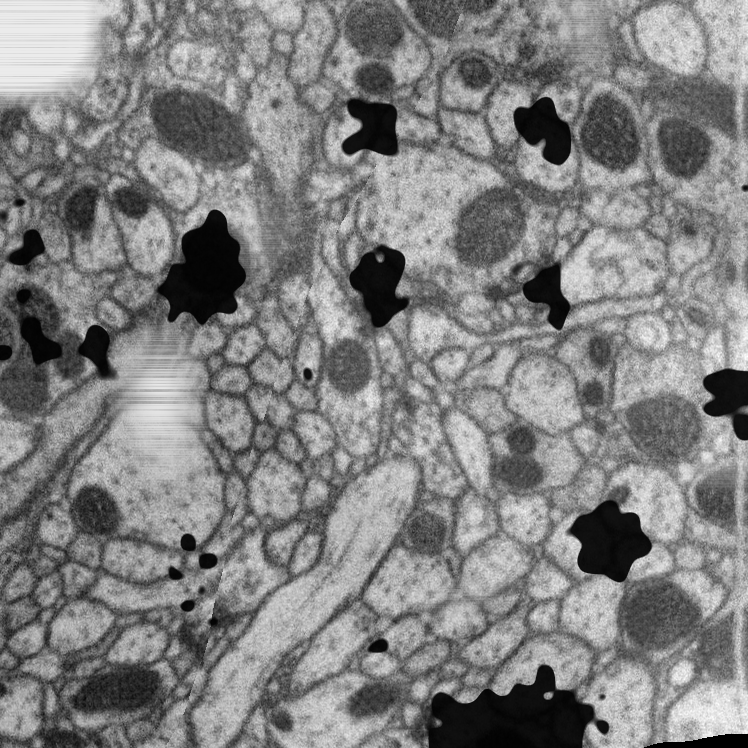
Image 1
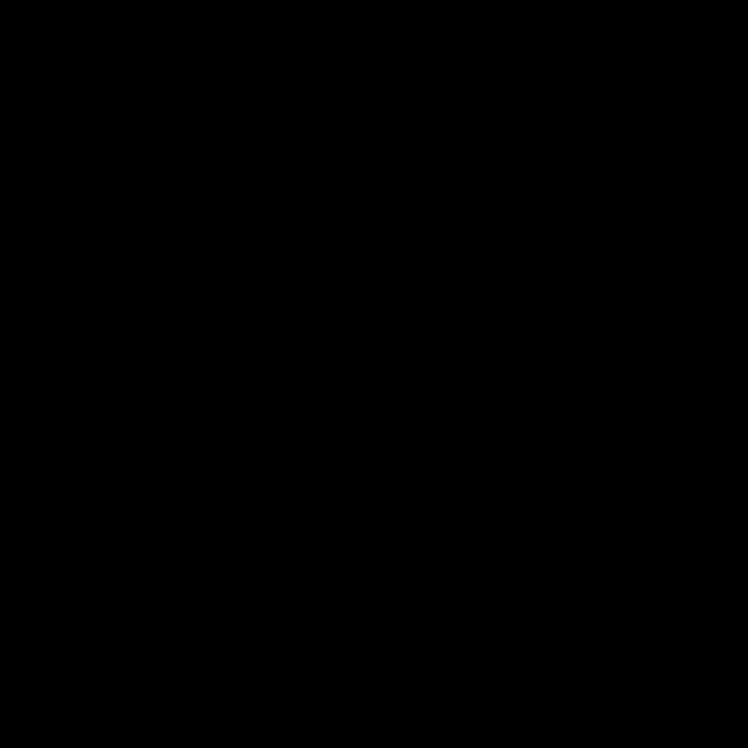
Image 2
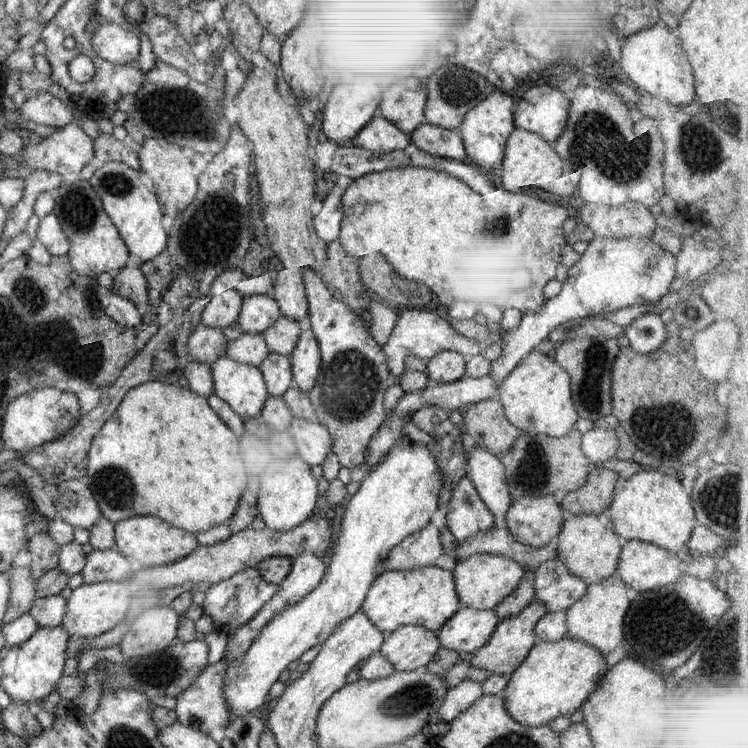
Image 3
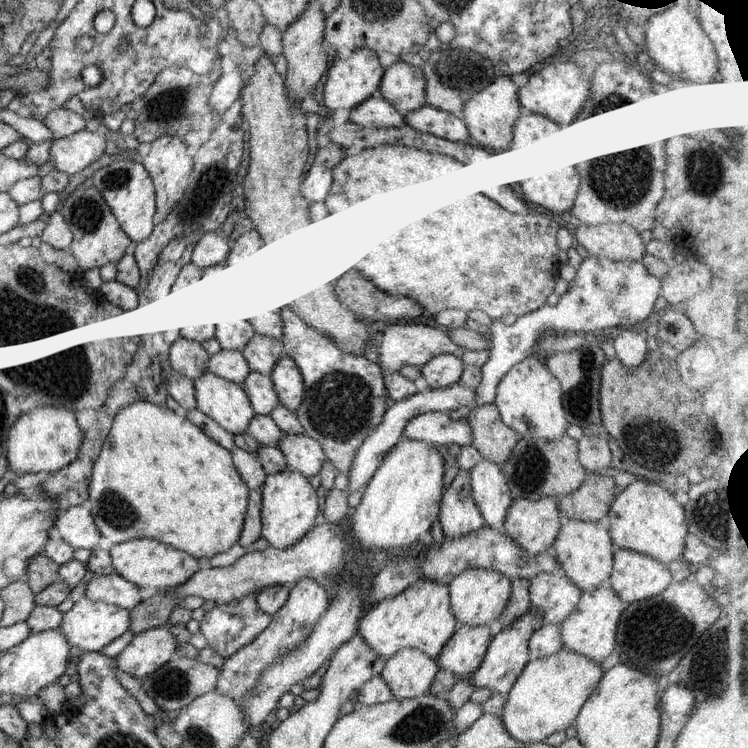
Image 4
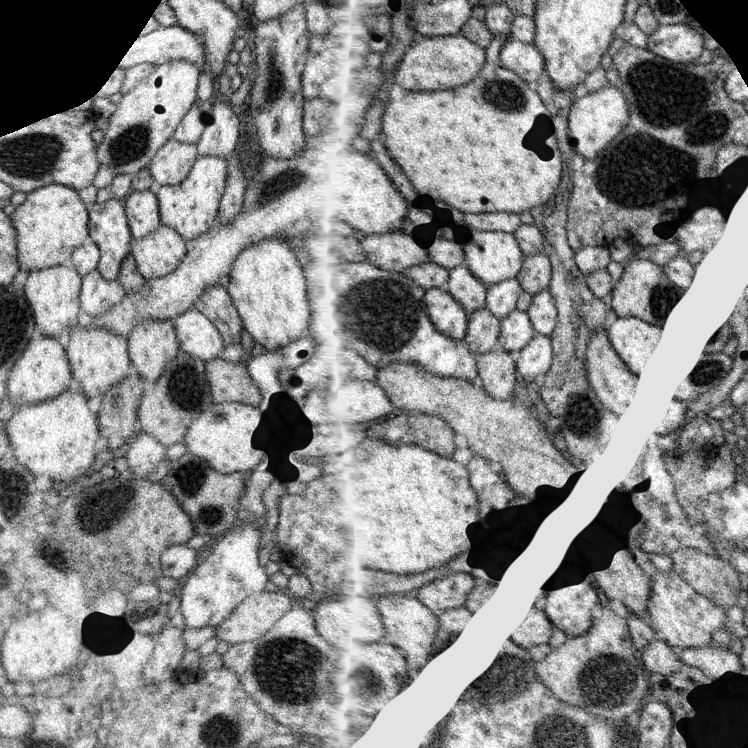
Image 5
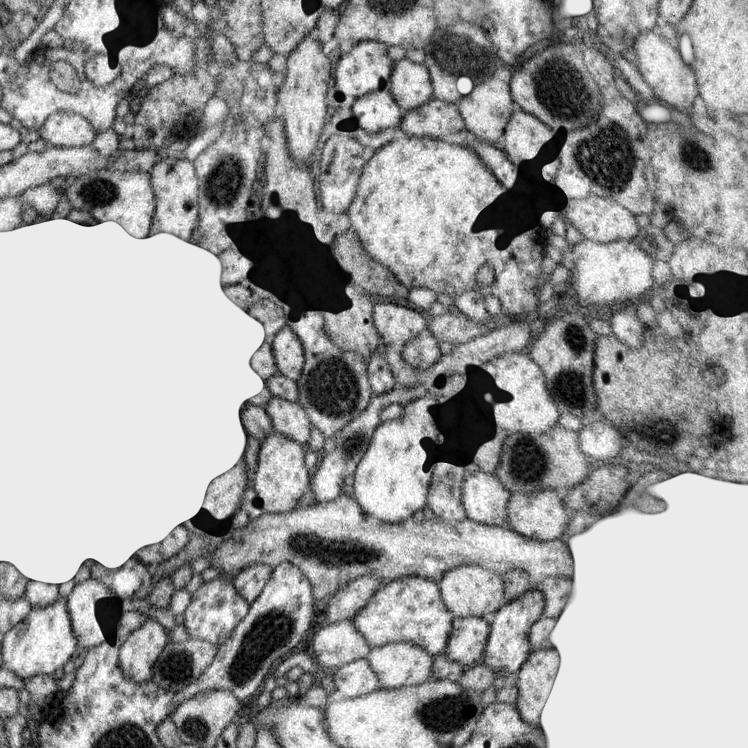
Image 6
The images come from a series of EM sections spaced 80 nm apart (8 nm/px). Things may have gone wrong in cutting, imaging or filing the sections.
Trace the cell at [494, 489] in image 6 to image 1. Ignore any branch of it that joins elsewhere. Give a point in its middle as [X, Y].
[469, 441]

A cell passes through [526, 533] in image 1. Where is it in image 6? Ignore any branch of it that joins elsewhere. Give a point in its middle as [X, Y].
[543, 516]

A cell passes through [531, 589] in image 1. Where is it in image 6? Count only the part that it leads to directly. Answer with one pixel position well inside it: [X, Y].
[561, 594]

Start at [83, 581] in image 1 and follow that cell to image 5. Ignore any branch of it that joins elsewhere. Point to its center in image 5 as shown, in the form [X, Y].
[443, 17]

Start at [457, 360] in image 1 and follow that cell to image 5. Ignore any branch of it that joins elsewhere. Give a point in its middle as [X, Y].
[322, 408]

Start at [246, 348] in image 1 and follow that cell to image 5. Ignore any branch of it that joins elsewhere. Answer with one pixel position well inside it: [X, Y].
[515, 332]

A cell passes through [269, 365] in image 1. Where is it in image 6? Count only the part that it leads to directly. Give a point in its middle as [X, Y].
[267, 319]

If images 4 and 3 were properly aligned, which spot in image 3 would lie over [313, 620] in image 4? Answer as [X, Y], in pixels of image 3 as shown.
[311, 596]

